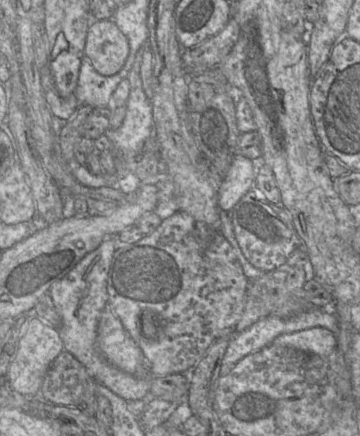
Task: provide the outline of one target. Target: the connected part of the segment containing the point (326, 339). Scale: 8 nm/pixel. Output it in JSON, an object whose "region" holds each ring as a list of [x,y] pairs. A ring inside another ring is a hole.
{"region":[[[313,327],[293,333],[281,334],[273,342],[308,354],[328,356],[336,349],[336,335],[328,329]]]}

